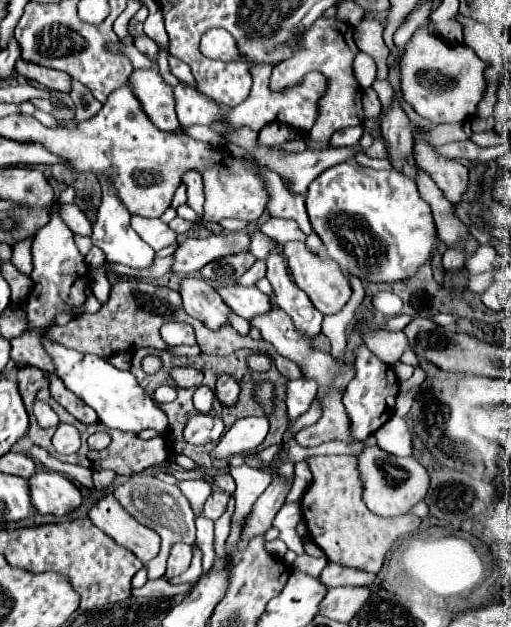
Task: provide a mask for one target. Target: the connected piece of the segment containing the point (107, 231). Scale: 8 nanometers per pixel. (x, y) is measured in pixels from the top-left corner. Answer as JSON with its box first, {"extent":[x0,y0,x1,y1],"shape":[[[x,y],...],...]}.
{"extent":[91,175,155,269],"shape":[[[99,175],[97,179],[99,179],[101,191],[103,191],[103,197],[101,197],[101,205],[99,205],[99,211],[97,211],[97,223],[93,225],[93,235],[91,235],[93,245],[99,247],[105,253],[107,261],[123,263],[123,265],[129,265],[129,267],[135,267],[135,269],[149,267],[153,263],[155,251],[133,231],[133,227],[129,223],[131,215],[125,209],[125,205],[121,203],[121,199],[117,197],[117,191],[111,185],[111,181],[105,175]]]}

